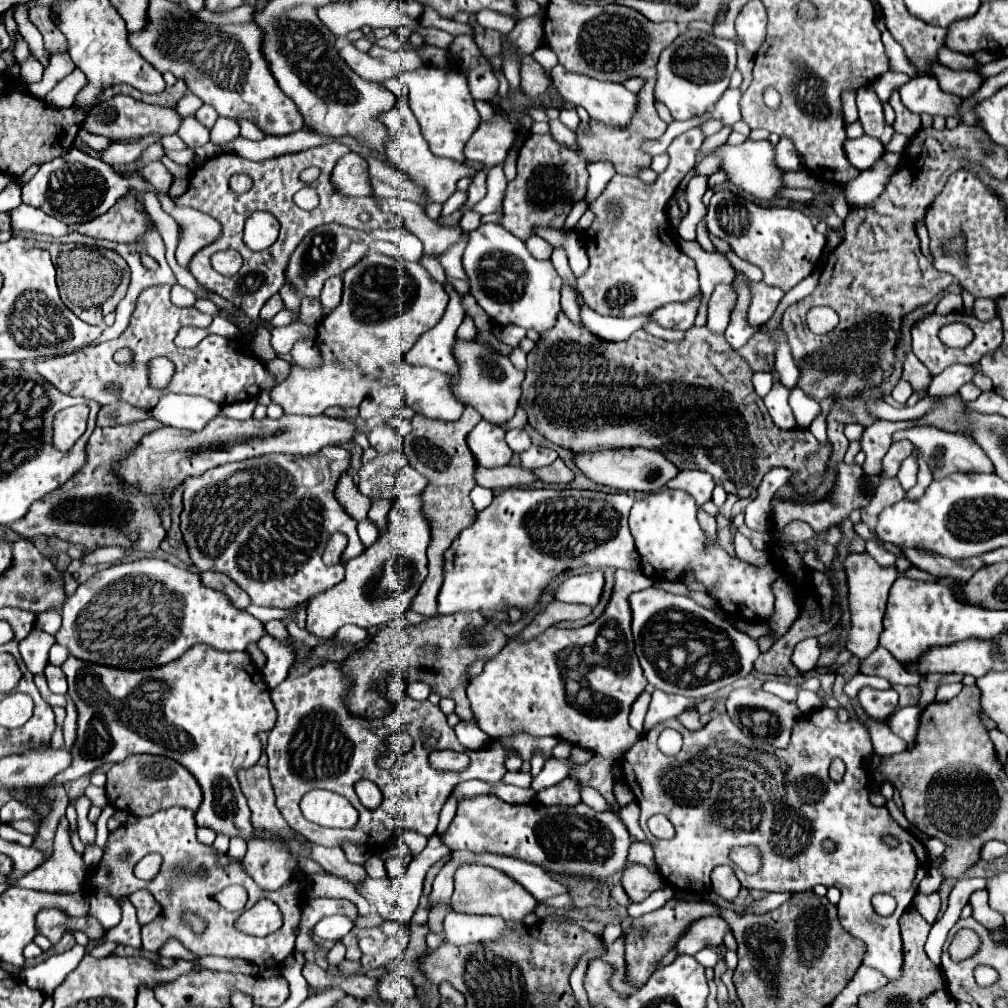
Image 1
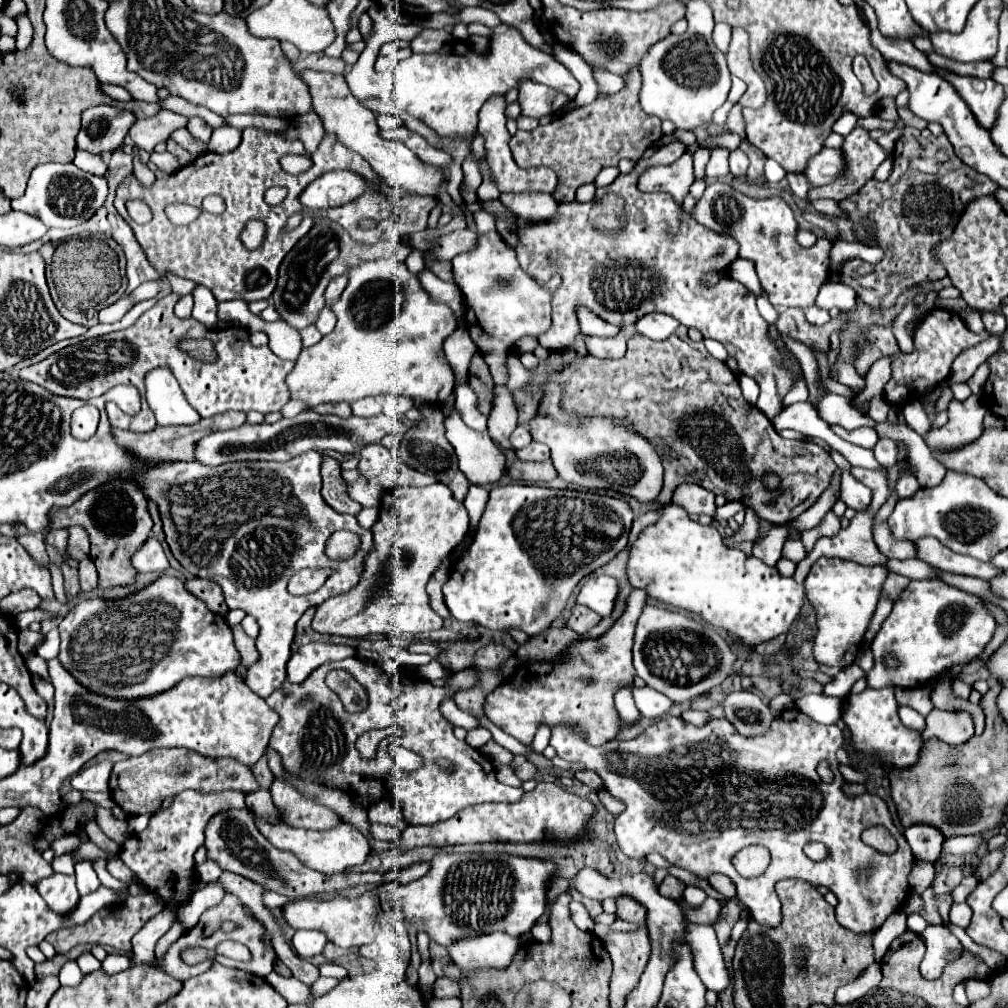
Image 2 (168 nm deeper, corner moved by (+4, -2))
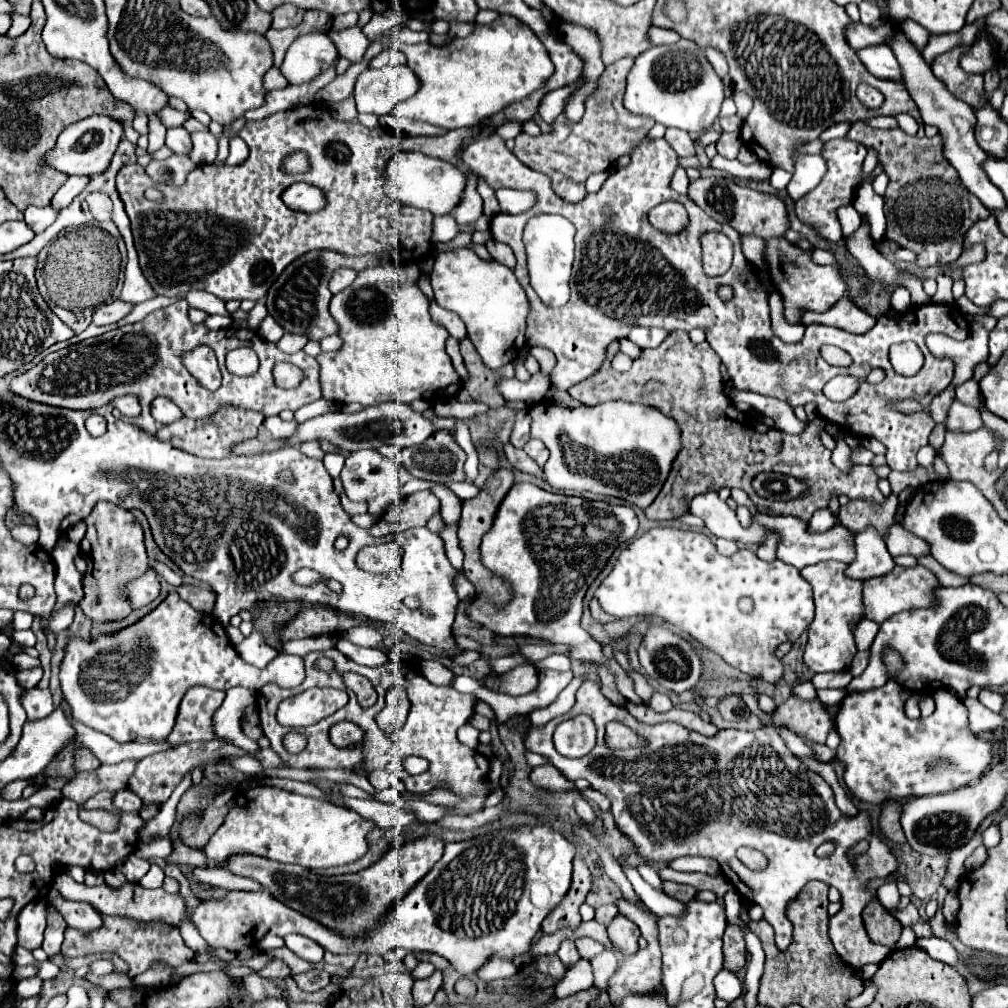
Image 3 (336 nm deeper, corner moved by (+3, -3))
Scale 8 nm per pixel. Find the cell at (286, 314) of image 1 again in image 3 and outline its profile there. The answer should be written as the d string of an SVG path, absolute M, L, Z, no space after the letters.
M258 302L250 312L248 312L248 318L246 318L246 322L248 322L248 326L252 326L252 330L258 330L258 326L260 326L260 322L264 320L268 316L268 312L266 312L266 306L264 306L264 302Z

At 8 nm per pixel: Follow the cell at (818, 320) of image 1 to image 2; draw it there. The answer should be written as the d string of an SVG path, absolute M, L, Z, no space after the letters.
M709 181L691 215L713 231L735 235L735 239L739 239L739 257L755 263L759 281L767 291L771 305L779 313L797 307L813 325L823 325L831 319L828 311L815 305L815 297L821 285L825 285L829 279L833 241L819 237L817 245L809 249L801 247L795 241L797 221L793 219L791 207L781 197L751 199L725 181Z

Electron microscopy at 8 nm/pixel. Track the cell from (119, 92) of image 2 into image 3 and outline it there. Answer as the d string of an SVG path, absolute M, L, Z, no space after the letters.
M164 108L164 112L160 112L160 120L164 120L164 126L166 128L172 128L172 126L182 126L184 120L190 118L190 112L178 112L174 108Z

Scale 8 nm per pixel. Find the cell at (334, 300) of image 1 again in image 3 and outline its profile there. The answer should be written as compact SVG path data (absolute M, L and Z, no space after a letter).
M338 268L330 280L330 292L332 294L338 294L342 292L344 288L348 288L356 278L356 272L350 270L350 268Z

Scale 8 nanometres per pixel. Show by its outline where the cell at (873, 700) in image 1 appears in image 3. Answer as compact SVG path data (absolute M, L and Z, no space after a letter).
M884 650L882 660L892 678L876 690L848 694L836 714L836 730L842 736L836 758L844 764L848 790L860 800L878 804L912 794L944 794L978 782L992 758L992 746L970 734L968 710L962 700L956 700L948 690L934 692L934 714L910 720L904 714L904 702L910 692L896 680L904 660L896 650Z

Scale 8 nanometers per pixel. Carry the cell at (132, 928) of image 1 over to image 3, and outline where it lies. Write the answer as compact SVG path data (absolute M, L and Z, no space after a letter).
M98 960L92 963L90 968L92 974L103 976L112 973L114 965L110 960Z

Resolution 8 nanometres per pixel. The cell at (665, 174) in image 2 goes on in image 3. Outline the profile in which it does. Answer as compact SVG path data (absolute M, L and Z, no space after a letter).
M666 128L666 136L664 138L676 150L678 156L694 156L696 154L694 142L692 142L688 132L684 132L680 128Z

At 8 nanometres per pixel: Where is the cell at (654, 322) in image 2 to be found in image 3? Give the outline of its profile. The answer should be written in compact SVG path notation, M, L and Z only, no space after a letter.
M632 328L632 332L628 334L628 338L638 344L640 348L656 348L664 342L664 338L668 336L668 330L662 328Z

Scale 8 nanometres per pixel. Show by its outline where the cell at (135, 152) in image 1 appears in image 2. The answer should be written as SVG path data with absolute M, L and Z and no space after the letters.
M77 151L73 163L79 169L83 169L85 173L93 173L93 175L105 175L105 171L107 171L107 165L105 165L103 157L99 157L99 155L87 155L85 151Z

